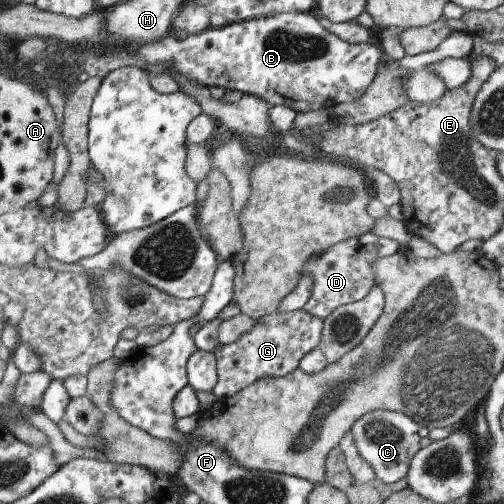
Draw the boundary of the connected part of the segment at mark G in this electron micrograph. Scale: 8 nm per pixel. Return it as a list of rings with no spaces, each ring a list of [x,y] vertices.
[[[304,309],[287,313],[275,311],[263,316],[250,332],[233,343],[220,345],[215,351],[219,364],[219,384],[214,390],[215,395],[222,401],[238,396],[242,390],[262,378],[295,373],[302,358],[312,352],[322,340],[323,325],[323,319],[308,314]]]

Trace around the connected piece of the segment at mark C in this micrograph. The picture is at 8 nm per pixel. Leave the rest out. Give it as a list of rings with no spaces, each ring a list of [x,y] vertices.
[[[377,410],[370,411],[357,419],[352,425],[351,432],[358,452],[372,467],[376,478],[385,483],[394,484],[407,477],[412,458],[421,449],[421,437],[418,434],[420,428],[419,423],[407,414],[389,410]]]

